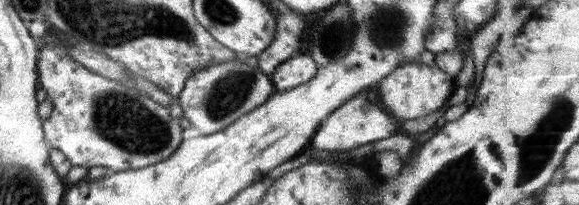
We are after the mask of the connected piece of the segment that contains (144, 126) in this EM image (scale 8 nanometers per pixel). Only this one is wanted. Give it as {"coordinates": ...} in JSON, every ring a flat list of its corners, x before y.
{"coordinates":[[46,41,37,53,37,73,40,89,46,90,53,104,53,111,43,124,46,143,50,148,61,151,70,163,78,167,108,167,114,172,142,169,166,159,182,144,182,127,172,118,170,109,152,101,131,84,95,75,84,65,72,61,66,47,57,41]]}

